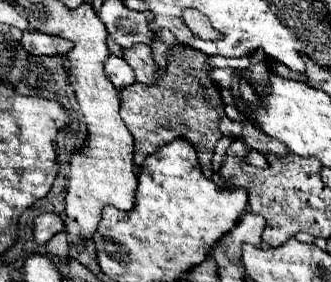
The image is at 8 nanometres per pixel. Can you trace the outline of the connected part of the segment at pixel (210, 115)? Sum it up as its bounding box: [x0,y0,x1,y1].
[120,45,224,177]

